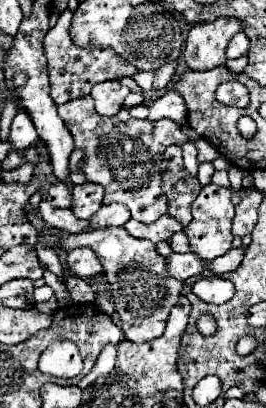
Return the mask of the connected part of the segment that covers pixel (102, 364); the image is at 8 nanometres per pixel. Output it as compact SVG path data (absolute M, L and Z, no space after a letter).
M107 346L107 348L99 354L97 364L93 366L93 370L91 370L87 376L81 378L79 388L85 390L85 388L93 386L93 380L95 380L97 376L109 376L109 374L113 374L113 370L115 370L115 346Z

